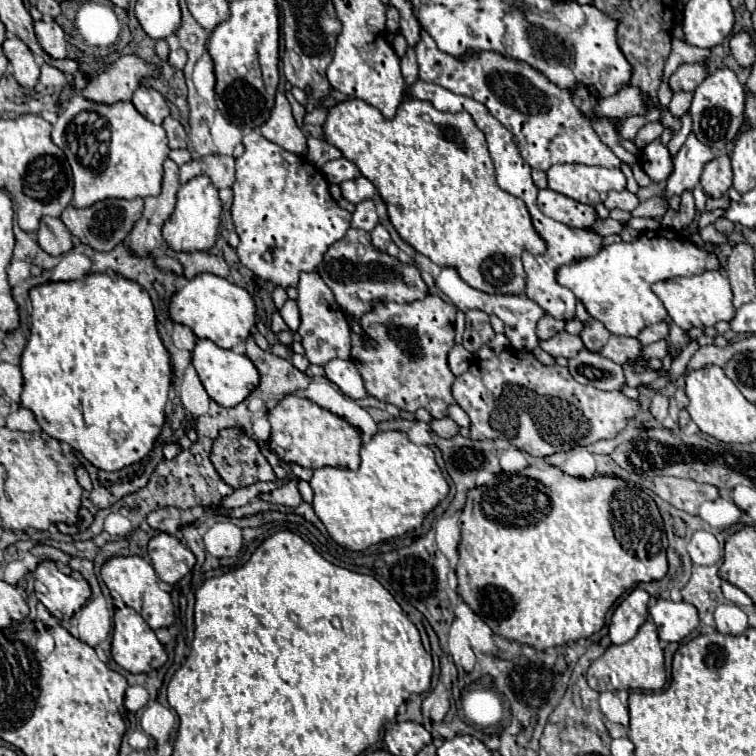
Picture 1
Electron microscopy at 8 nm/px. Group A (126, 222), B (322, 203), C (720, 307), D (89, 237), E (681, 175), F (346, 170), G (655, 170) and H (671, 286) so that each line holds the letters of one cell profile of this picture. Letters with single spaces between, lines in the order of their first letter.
A D
B
C H
E
F
G

